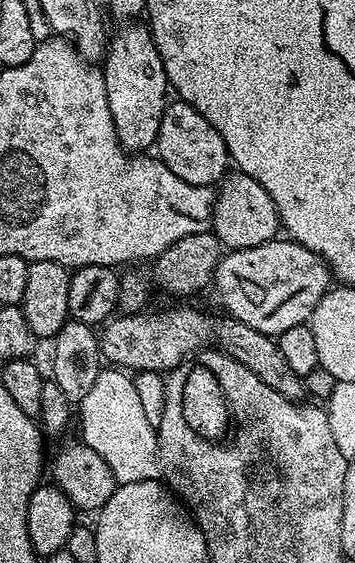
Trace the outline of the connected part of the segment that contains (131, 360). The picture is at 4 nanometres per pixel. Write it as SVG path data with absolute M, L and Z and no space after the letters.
M174 308L171 312L148 312L141 310L118 314L101 329L102 355L111 365L137 374L144 371L168 373L169 368L182 364L193 352L217 350L230 359L243 364L264 386L272 386L285 400L301 401L306 396L303 377L298 376L284 356L280 354L278 341L265 336L260 330L252 330L244 322L234 320L228 314L209 316L194 308Z

